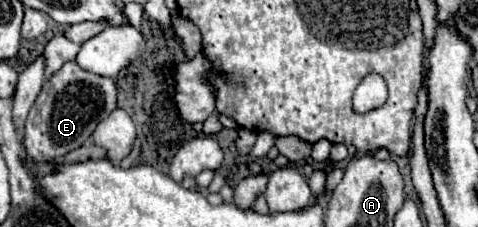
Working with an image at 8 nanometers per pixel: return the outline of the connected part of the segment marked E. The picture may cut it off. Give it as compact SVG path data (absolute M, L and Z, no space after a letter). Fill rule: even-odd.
M67 62L59 72L55 72L45 84L41 94L37 96L23 134L23 148L33 162L51 162L63 158L67 152L83 146L95 124L105 120L117 108L117 86L115 80L95 76L91 72L83 72L73 62ZM65 94L65 106L63 106Z

